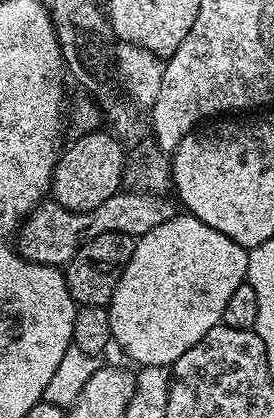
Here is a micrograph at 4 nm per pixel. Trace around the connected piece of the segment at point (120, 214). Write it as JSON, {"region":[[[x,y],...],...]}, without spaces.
{"region":[[[120,190],[90,212],[74,212],[62,208],[55,200],[46,200],[36,206],[23,221],[18,232],[18,252],[31,262],[63,267],[75,256],[82,244],[89,243],[95,236],[116,231],[139,238],[162,222],[172,219],[178,208],[175,201],[169,198],[146,194],[144,191]]]}

